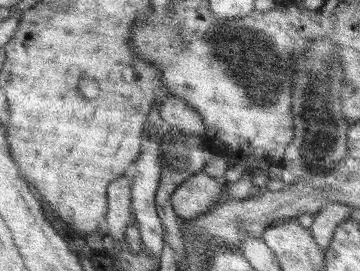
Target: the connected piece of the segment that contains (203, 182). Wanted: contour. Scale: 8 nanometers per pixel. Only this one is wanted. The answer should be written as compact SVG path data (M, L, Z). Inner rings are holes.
M204 170L192 174L171 194L171 203L179 218L192 220L207 214L220 203L224 184Z

